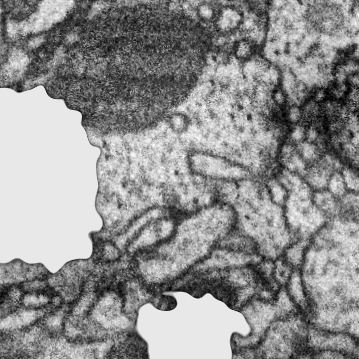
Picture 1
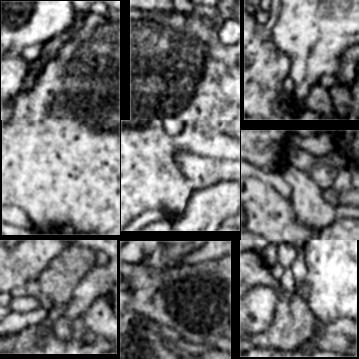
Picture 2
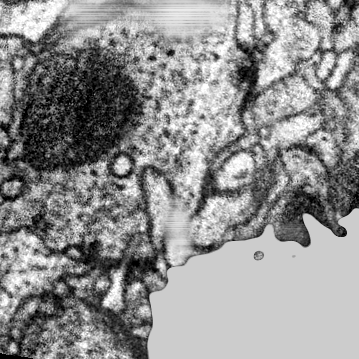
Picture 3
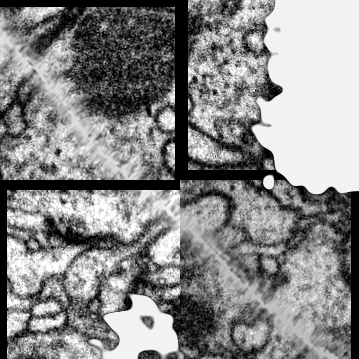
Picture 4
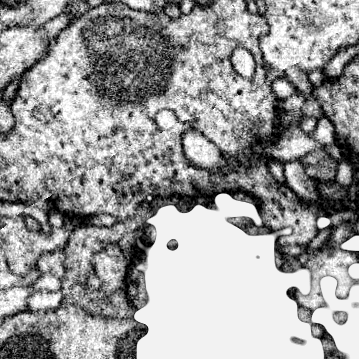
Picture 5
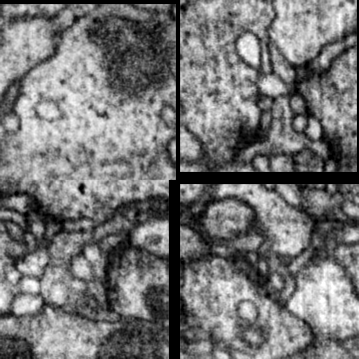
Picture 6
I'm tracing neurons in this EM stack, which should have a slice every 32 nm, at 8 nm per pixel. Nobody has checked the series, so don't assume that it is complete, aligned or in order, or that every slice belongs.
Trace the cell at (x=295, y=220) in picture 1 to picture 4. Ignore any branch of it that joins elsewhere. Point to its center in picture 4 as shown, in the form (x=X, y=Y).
(x=289, y=196)

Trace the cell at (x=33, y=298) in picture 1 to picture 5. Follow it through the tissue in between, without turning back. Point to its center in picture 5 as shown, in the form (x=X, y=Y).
(x=46, y=282)

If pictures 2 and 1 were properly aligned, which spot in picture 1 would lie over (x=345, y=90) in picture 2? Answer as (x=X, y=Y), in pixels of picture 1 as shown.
(x=334, y=103)

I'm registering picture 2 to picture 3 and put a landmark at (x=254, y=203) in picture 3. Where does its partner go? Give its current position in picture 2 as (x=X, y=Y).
(x=182, y=247)

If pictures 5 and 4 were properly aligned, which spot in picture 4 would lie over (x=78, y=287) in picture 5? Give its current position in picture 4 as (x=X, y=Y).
(x=81, y=308)

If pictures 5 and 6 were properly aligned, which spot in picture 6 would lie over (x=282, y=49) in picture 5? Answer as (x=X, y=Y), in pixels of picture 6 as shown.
(x=288, y=35)

